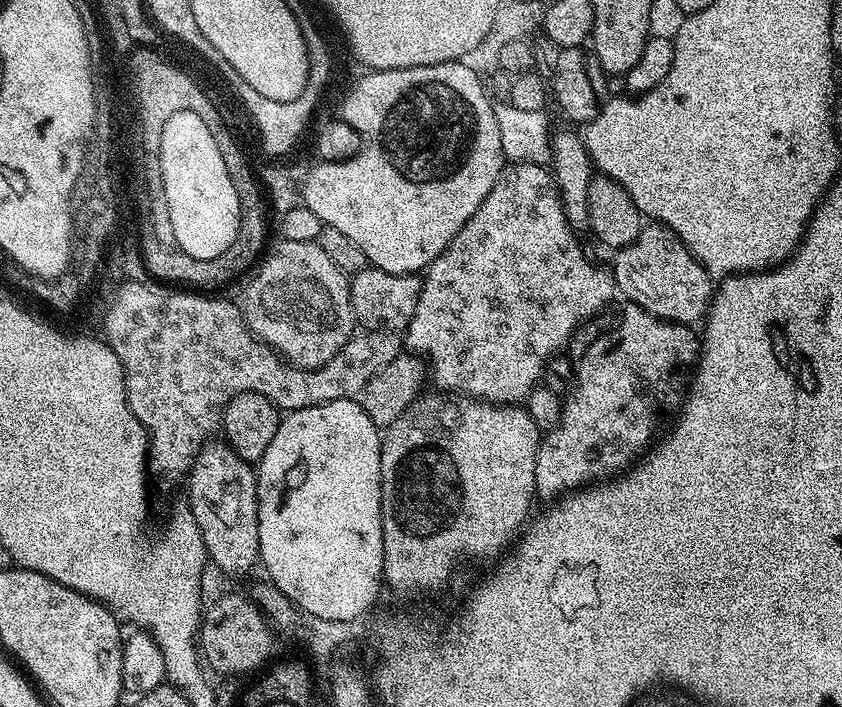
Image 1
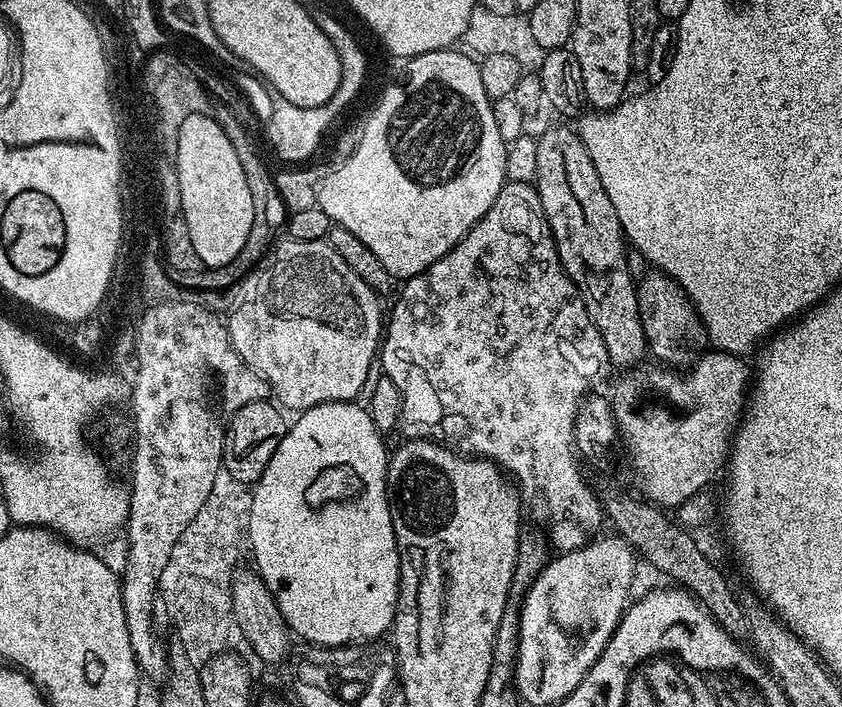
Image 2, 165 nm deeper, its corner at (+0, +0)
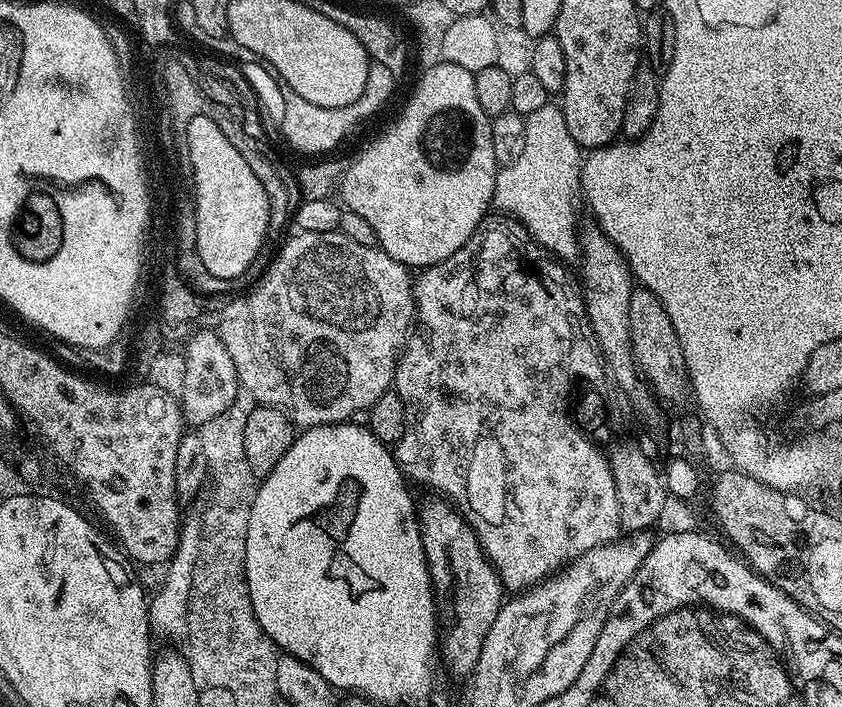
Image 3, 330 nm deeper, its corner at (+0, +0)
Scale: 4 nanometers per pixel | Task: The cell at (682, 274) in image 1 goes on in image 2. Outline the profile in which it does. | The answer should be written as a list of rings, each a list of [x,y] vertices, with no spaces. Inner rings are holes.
[[[652,270],[639,282],[636,296],[642,330],[645,331],[648,343],[647,351],[652,356],[656,355],[661,365],[671,366],[676,370],[695,364],[704,355],[710,341],[695,306],[688,301],[688,295],[678,286],[678,282],[659,270]]]

